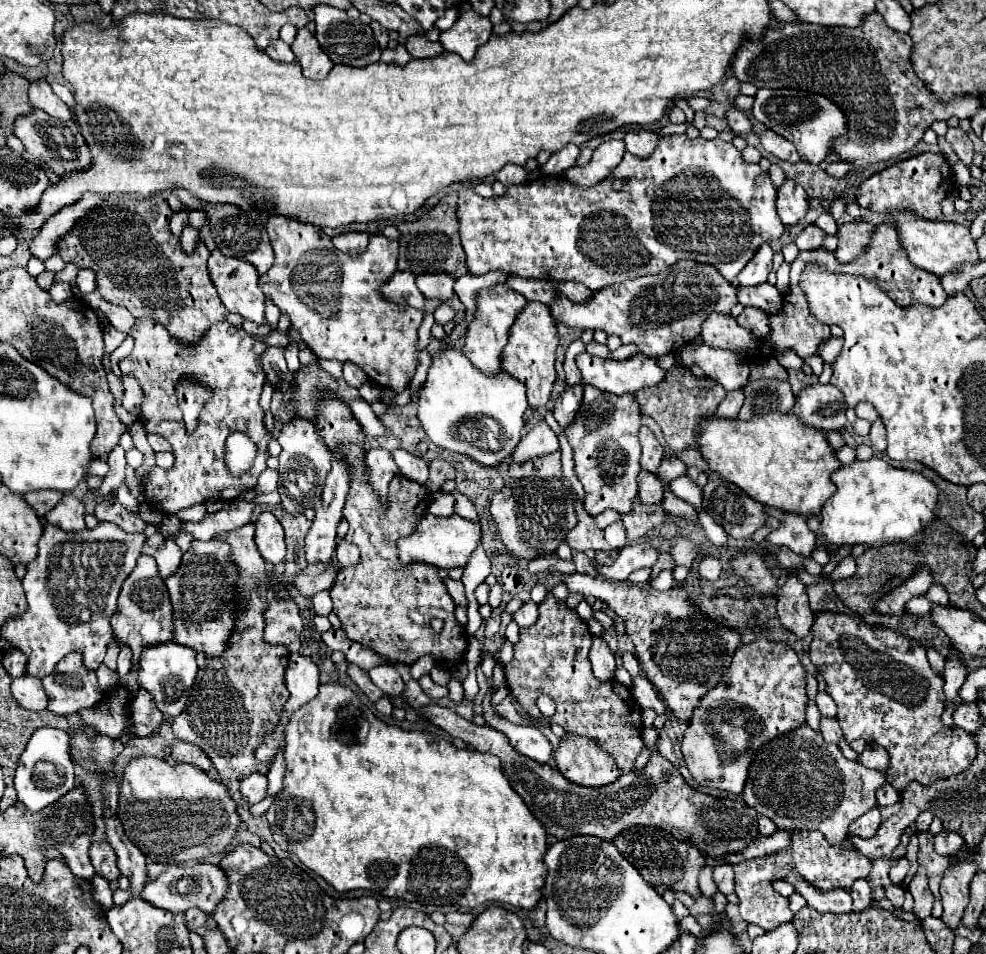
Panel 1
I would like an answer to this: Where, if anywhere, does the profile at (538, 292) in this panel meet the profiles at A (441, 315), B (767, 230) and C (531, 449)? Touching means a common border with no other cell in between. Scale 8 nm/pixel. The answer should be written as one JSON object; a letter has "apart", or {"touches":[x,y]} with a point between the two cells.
{"A":"apart","B":{"touches":[532,277]},"C":"apart"}

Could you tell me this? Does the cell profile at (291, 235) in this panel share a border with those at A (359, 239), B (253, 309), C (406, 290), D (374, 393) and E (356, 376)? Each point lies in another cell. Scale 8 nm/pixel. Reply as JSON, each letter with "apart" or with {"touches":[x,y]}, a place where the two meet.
{"A":{"touches":[349,253]},"B":{"touches":[260,286]},"C":{"touches":[394,300]},"D":{"touches":[375,383]},"E":{"touches":[358,367]}}

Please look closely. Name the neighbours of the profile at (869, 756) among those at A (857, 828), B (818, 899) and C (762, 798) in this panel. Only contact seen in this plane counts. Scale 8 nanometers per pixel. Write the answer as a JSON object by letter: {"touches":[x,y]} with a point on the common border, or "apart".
{"A":"apart","B":"apart","C":{"touches":[869,767]}}

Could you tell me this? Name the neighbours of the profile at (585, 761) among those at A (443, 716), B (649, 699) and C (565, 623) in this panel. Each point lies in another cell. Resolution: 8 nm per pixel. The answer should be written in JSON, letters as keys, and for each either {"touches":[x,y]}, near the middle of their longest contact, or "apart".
{"A":{"touches":[582,784]},"B":"apart","C":{"touches":[599,746]}}

